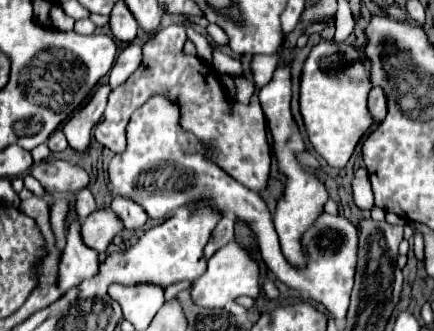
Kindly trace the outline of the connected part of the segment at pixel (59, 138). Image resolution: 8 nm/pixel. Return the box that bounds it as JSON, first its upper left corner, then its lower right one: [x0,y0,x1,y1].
[46,129,68,153]

